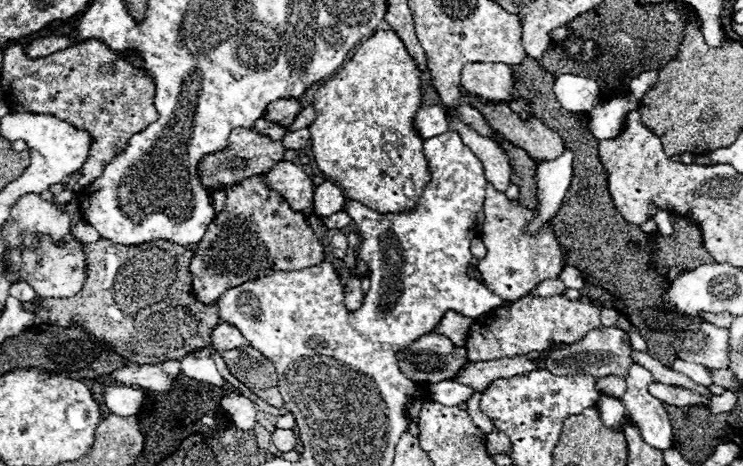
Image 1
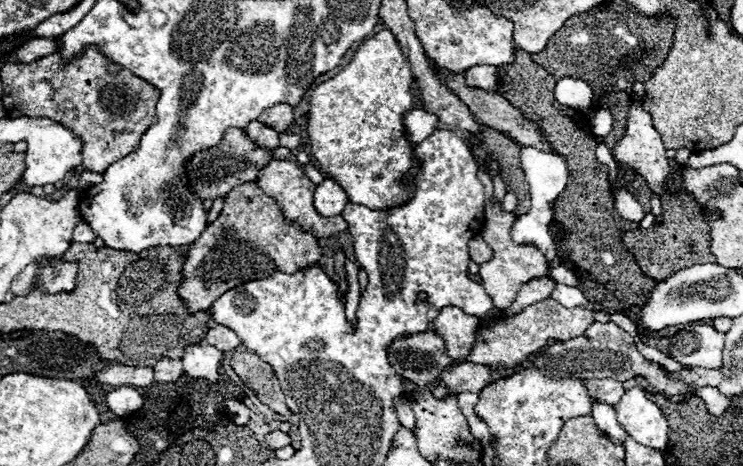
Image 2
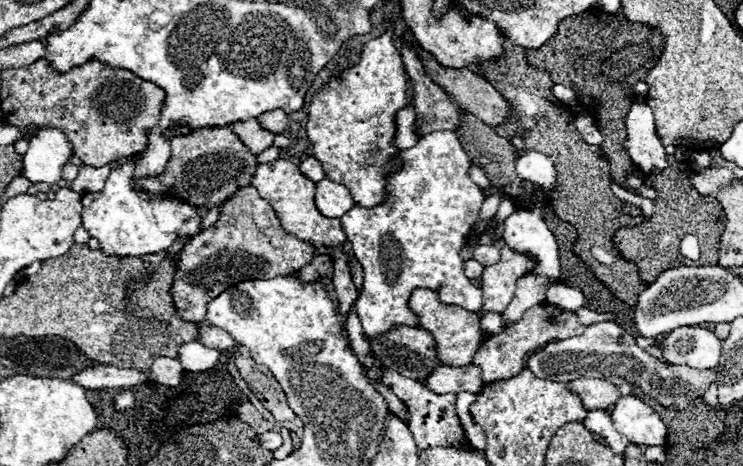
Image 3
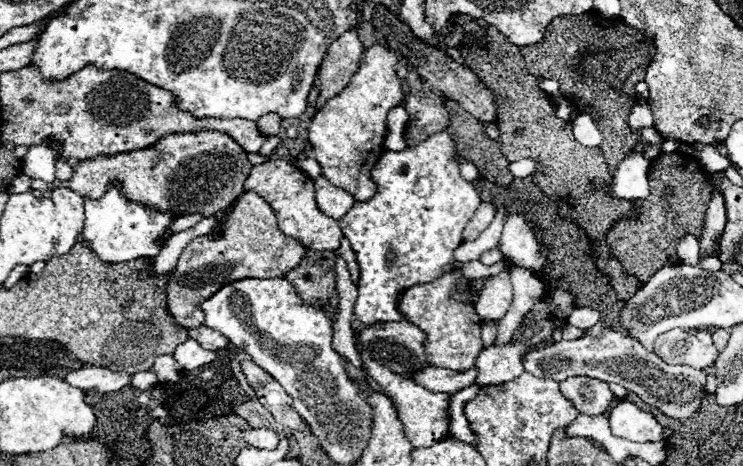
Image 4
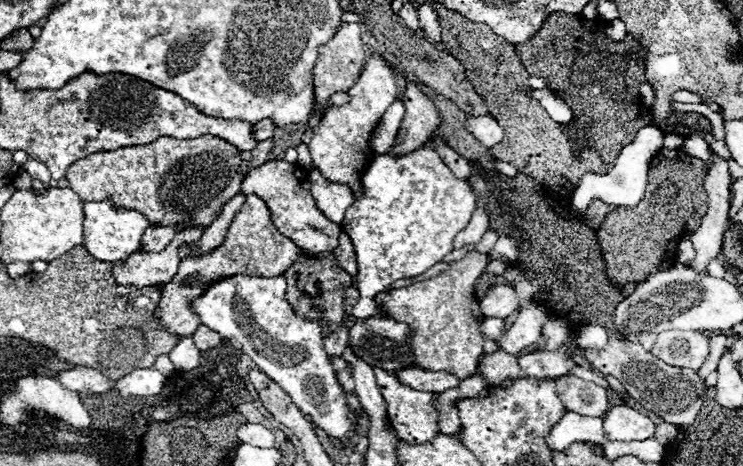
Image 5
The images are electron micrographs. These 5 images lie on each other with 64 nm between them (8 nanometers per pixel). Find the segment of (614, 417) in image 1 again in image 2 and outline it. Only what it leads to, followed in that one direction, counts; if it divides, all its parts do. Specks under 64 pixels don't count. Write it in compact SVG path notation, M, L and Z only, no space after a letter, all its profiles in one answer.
M594 404L594 406L592 406L592 418L594 418L594 424L596 424L612 442L624 444L626 431L618 426L614 406L608 406L608 404Z

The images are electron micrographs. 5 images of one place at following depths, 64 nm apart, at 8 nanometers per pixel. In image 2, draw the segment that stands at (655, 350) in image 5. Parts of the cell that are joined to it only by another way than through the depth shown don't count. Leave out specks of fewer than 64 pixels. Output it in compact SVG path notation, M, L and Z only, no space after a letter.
M688 324L670 338L670 358L690 368L722 366L724 334L708 324Z

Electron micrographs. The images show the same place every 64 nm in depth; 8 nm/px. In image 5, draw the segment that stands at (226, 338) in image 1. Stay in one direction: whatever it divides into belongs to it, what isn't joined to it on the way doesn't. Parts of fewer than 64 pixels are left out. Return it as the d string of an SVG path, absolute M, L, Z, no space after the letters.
M200 324L200 326L194 330L194 334L192 334L192 340L194 340L196 348L200 348L200 350L208 350L208 348L214 348L214 346L218 346L218 344L222 342L222 336L220 336L218 332L210 330L208 326Z

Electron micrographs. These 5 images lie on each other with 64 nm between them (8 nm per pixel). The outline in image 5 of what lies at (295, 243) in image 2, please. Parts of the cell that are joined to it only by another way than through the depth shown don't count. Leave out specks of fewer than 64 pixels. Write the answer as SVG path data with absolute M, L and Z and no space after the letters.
M250 194L246 196L242 208L236 212L228 228L226 240L220 248L200 258L182 260L178 276L174 276L174 280L164 284L162 288L162 300L154 312L154 318L170 334L190 336L200 326L200 318L188 308L188 304L190 300L194 300L194 296L200 296L214 280L232 274L246 274L246 276L260 276L260 278L280 276L298 258L298 252L300 248L274 228L264 200L258 198L256 194Z

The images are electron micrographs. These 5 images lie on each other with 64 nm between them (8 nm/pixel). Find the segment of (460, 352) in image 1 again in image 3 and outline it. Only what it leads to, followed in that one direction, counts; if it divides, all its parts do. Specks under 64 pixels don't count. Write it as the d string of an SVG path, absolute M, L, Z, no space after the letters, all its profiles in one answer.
M398 326L386 336L372 338L372 354L390 370L396 370L402 376L424 380L432 368L438 366L434 352L434 340L430 332L412 326Z

